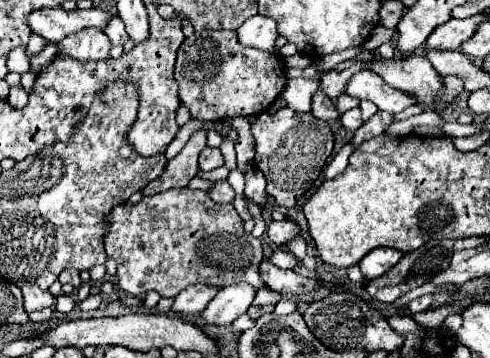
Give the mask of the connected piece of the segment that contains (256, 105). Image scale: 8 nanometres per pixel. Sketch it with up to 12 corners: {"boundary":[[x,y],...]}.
{"boundary":[[204,31],[174,79],[196,121],[258,115],[288,81],[280,57]]}

